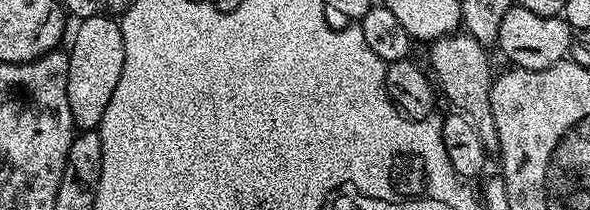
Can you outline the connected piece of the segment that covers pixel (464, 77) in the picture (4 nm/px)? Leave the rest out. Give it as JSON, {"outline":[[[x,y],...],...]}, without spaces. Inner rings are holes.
{"outline":[[[459,30],[449,36],[433,41],[430,48],[430,68],[437,87],[450,99],[450,108],[457,110],[474,124],[479,132],[480,142],[487,153],[498,152],[498,131],[492,118],[492,102],[490,101],[490,60],[486,57],[487,49],[476,38]]]}

